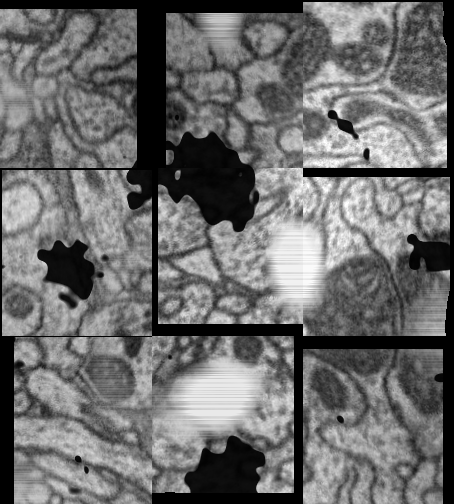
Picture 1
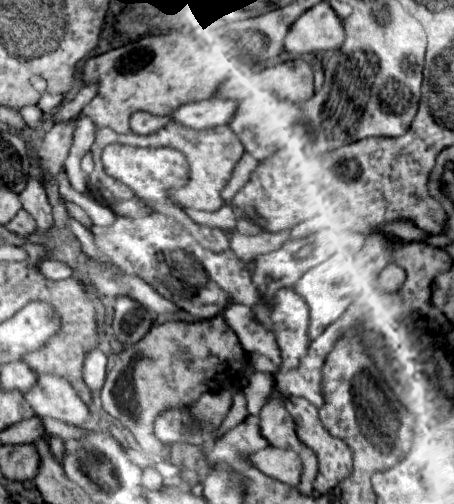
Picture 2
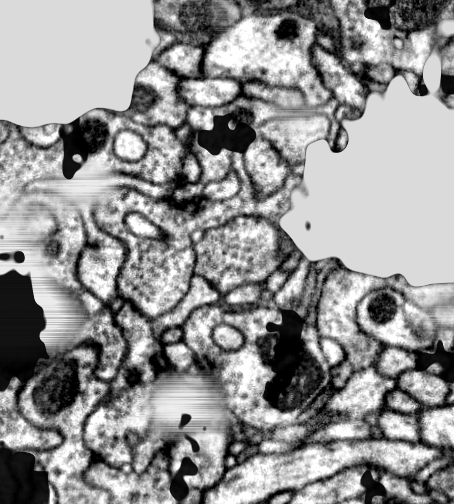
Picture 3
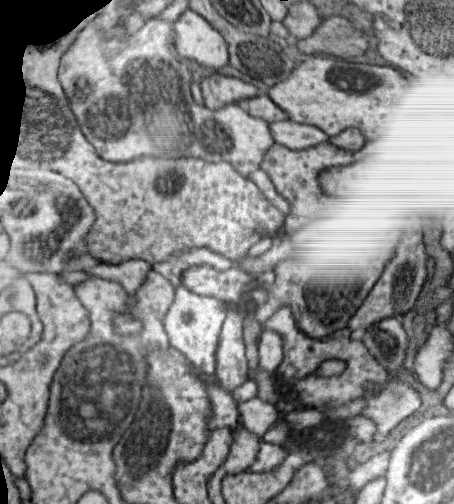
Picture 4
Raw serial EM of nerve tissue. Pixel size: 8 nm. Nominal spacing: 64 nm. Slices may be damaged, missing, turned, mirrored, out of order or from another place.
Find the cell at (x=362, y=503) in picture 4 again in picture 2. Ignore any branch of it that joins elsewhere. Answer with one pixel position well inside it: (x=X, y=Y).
(x=151, y=481)

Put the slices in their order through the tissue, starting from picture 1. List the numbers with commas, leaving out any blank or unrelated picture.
1, 3, 2, 4

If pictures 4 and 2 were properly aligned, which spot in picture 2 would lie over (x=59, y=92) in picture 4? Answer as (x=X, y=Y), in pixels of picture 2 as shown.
(x=429, y=59)

